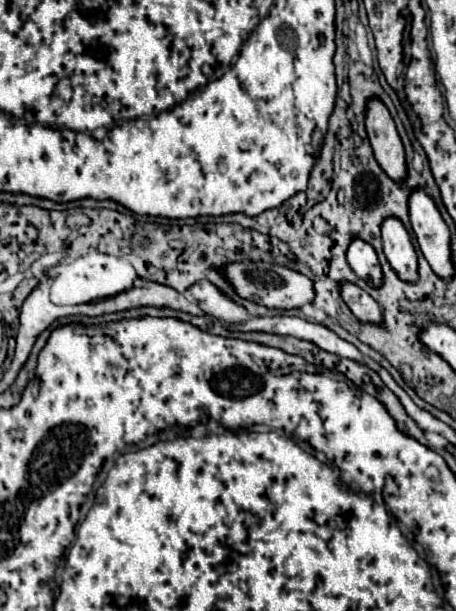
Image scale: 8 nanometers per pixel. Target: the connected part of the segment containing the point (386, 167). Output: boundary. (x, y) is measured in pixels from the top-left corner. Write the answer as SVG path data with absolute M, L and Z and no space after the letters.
M371 101L371 105L367 105L367 133L381 169L395 183L405 181L407 179L405 149L395 129L395 123L381 101Z

